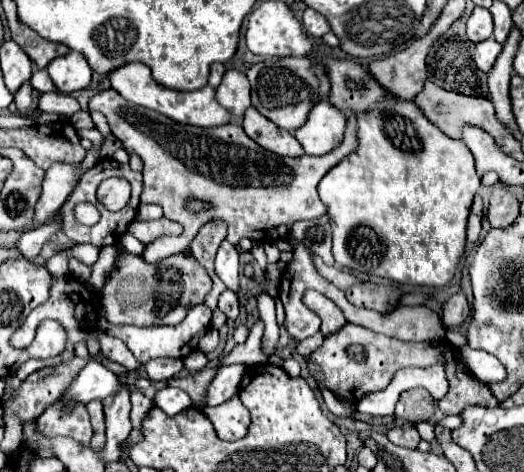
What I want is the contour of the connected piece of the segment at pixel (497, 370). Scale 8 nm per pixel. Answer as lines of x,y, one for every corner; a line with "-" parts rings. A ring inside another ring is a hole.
460,347
458,351
462,361
466,363
466,367
472,371
476,379
486,383
498,383
506,379
506,369
494,355
488,355
486,351
474,351
470,347

